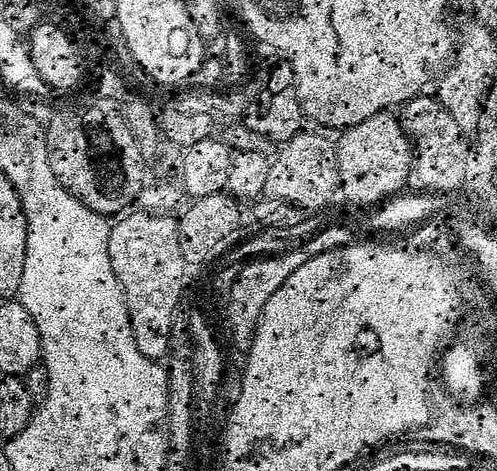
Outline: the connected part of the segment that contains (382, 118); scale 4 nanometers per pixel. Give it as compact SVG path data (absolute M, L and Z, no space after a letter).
M390 110L346 128L337 139L334 159L339 166L339 185L344 195L359 209L370 209L408 186L413 162L413 143L400 123L400 116Z

